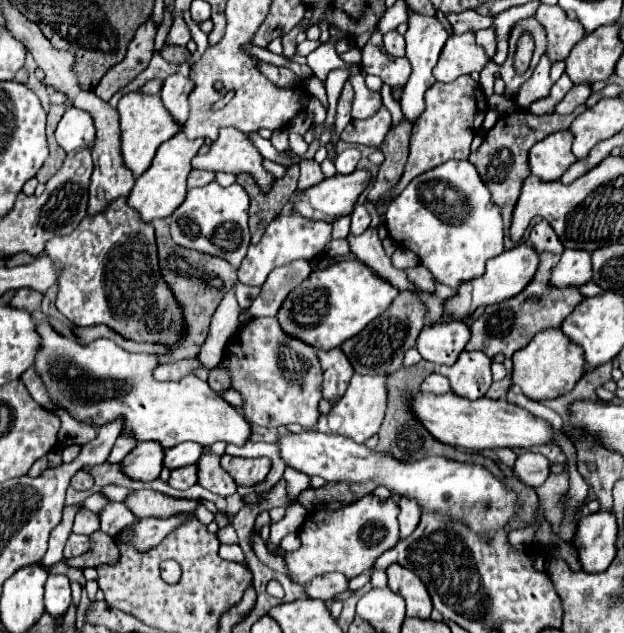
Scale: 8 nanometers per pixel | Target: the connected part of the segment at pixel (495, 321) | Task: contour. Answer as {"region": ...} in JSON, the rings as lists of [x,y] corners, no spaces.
{"region":[[[542,253],[536,275],[528,283],[528,287],[524,287],[524,291],[520,291],[516,297],[510,297],[498,305],[488,305],[482,317],[478,317],[470,325],[472,337],[466,345],[466,351],[478,349],[478,351],[484,351],[488,357],[494,357],[496,353],[502,353],[504,357],[512,357],[512,353],[522,349],[528,341],[532,341],[536,333],[546,329],[558,329],[562,321],[572,313],[572,309],[576,309],[576,305],[584,299],[584,295],[580,293],[578,287],[564,287],[564,289],[552,287],[550,273],[556,263],[558,263],[558,255]]]}

